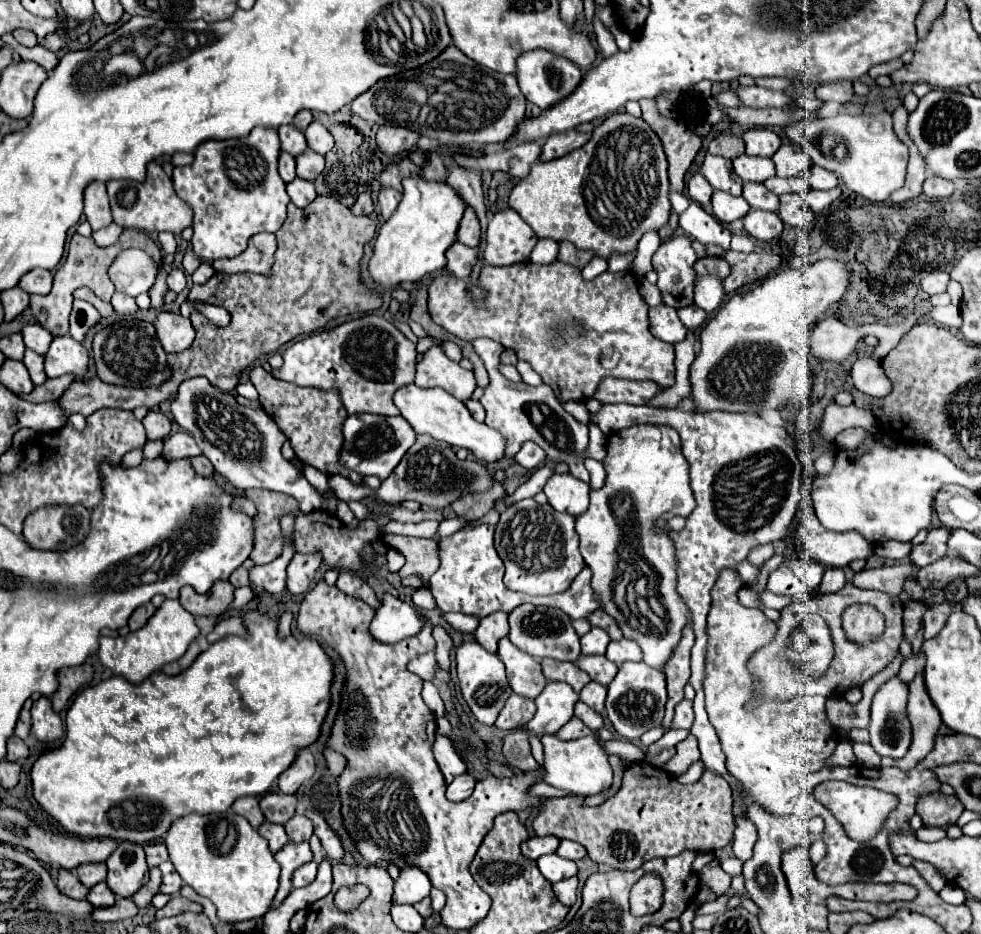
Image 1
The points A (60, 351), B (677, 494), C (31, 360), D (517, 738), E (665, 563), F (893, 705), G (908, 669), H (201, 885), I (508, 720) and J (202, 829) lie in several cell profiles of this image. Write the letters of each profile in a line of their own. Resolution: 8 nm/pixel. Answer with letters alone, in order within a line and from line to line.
A
B E
C
D
F
G
H J
I

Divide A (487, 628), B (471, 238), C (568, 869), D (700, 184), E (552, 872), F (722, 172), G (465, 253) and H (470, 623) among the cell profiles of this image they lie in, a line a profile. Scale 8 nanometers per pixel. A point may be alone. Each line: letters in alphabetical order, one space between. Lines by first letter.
A
B
C E
D
F
G
H

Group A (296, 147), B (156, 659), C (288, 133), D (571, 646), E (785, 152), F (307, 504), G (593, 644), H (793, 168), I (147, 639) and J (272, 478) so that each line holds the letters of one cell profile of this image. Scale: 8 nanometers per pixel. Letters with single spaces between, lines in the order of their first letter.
A C
B I
D
E H
F J
G

